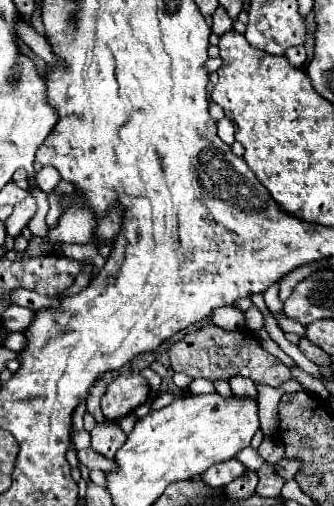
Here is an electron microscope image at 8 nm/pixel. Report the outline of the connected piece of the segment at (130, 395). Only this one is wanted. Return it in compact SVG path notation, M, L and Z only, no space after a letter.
M139 374L115 376L101 398L101 410L107 420L119 420L149 400L149 382Z

